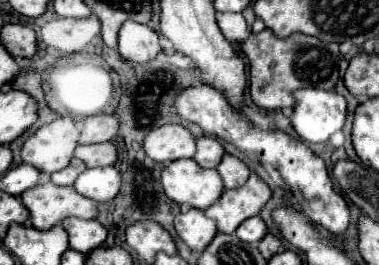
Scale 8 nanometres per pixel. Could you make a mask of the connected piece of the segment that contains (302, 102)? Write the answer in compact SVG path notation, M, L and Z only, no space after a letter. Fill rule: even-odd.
M303 88L295 90L297 106L291 114L295 132L311 144L327 142L335 132L343 130L347 120L345 98L335 90Z

